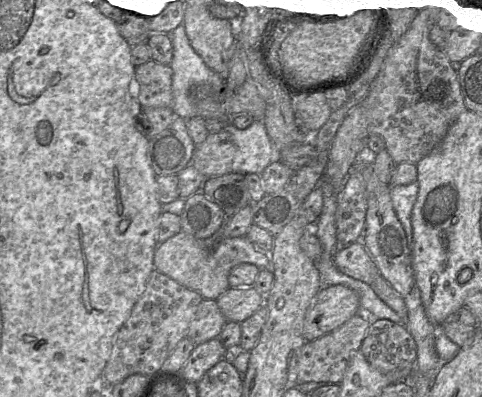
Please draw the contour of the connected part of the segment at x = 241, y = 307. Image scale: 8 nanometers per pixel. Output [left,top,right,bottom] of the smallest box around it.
[216,287,265,323]

